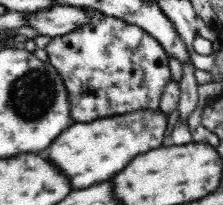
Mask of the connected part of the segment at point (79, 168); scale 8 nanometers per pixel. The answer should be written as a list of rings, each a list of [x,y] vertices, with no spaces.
[[[160,109],[131,111],[123,115],[97,118],[91,123],[71,124],[49,147],[49,159],[69,177],[73,189],[85,189],[95,183],[113,179],[139,153],[158,148],[167,131],[167,118]]]

